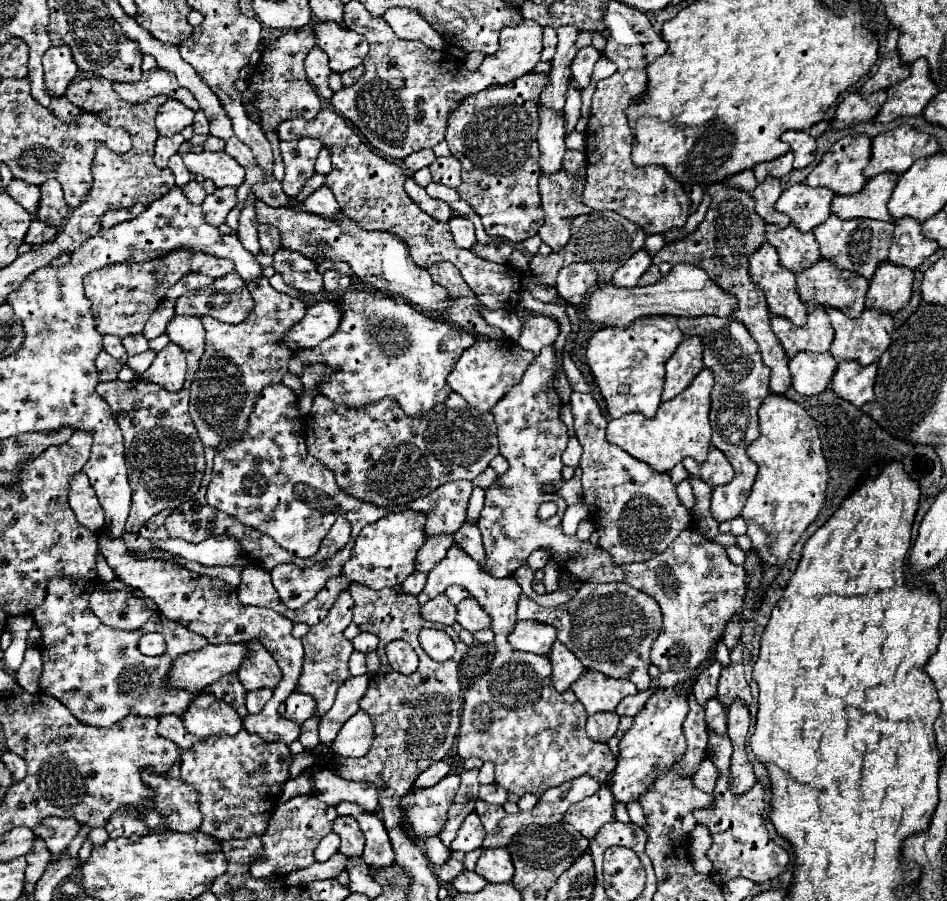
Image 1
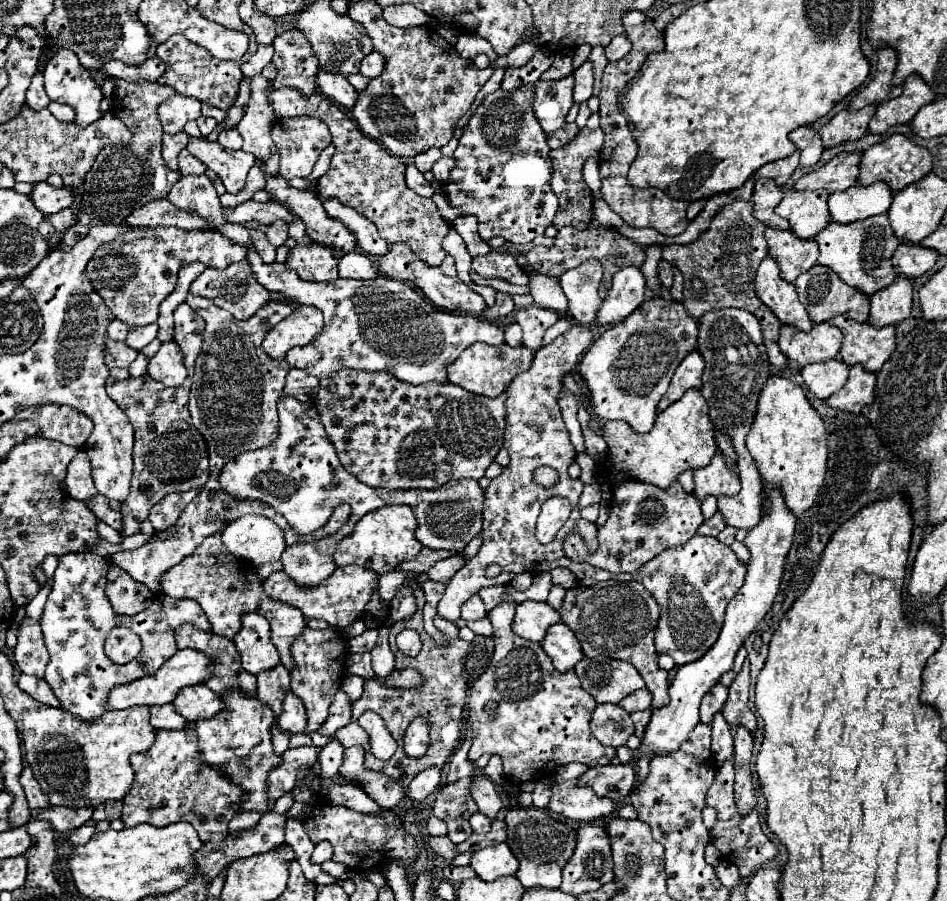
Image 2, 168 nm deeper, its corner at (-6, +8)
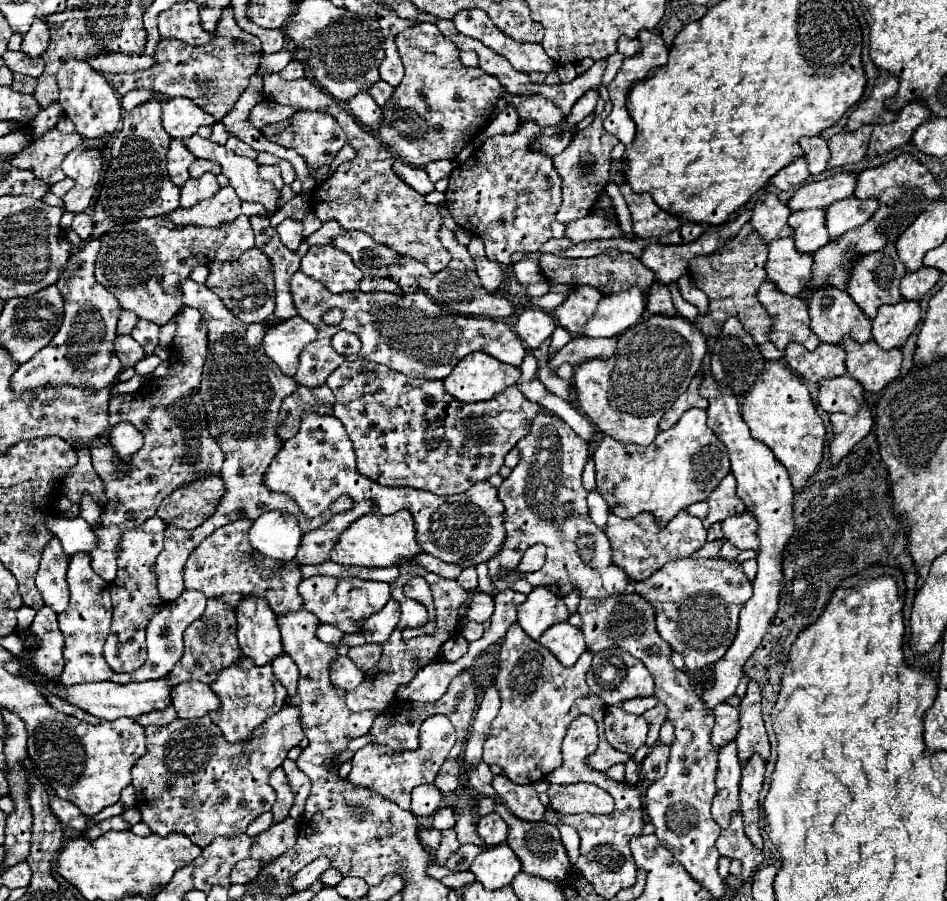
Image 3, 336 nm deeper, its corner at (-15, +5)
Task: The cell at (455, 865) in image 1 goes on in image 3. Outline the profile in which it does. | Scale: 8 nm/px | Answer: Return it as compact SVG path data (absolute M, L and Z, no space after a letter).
M421 829L419 831L419 839L421 839L421 845L429 847L429 849L437 849L439 843L441 843L441 831L437 829Z

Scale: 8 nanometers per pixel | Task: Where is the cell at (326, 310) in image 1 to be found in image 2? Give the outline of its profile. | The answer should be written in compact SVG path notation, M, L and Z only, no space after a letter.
M298 306L292 316L282 320L266 334L262 348L272 358L284 358L290 348L310 344L320 332L322 312L314 306Z

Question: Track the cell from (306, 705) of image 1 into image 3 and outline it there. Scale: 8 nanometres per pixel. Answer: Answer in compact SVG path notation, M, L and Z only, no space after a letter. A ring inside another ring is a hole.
M283 707L263 721L251 741L243 741L243 745L229 743L209 715L195 721L175 719L171 725L145 729L147 753L133 765L137 809L143 815L143 823L157 835L183 833L201 849L219 835L243 833L261 813L271 811L275 791L269 785L269 775L305 735L295 707ZM175 771L191 771L191 775Z

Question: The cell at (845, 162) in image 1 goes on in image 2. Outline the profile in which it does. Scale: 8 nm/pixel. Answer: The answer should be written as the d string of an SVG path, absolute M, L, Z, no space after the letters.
M840 152L830 162L826 162L822 168L802 176L794 188L796 190L848 190L858 184L858 172L860 172L860 158L862 152Z

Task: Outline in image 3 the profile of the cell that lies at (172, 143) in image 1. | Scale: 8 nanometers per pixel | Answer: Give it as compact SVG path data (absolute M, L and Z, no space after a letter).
M173 139L169 153L167 153L167 171L169 171L173 185L181 187L189 179L189 165L193 161L195 161L195 157L189 149L185 149L183 141Z

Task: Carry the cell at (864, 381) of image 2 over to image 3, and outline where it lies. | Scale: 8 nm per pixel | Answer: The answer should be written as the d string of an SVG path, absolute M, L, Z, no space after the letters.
M865 401L859 415L849 417L845 413L833 413L831 425L833 425L833 439L829 443L829 457L831 465L837 465L839 459L843 459L871 429L873 423L873 411L871 405Z

